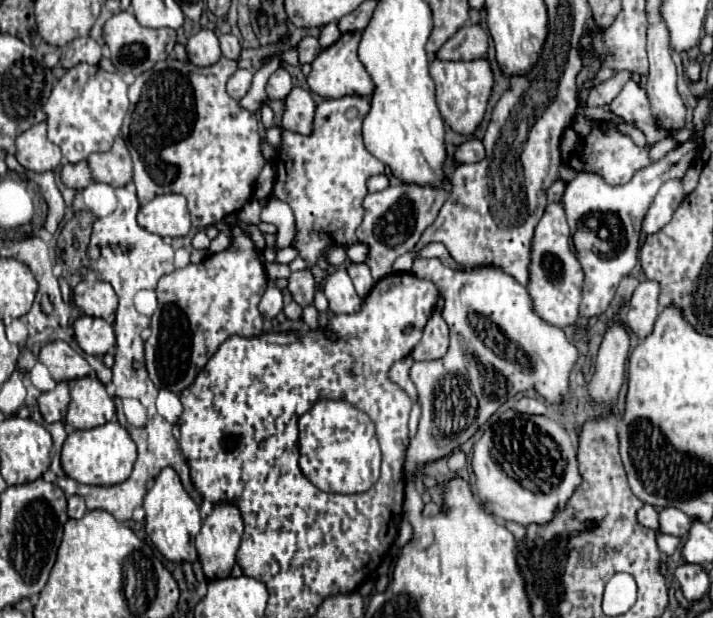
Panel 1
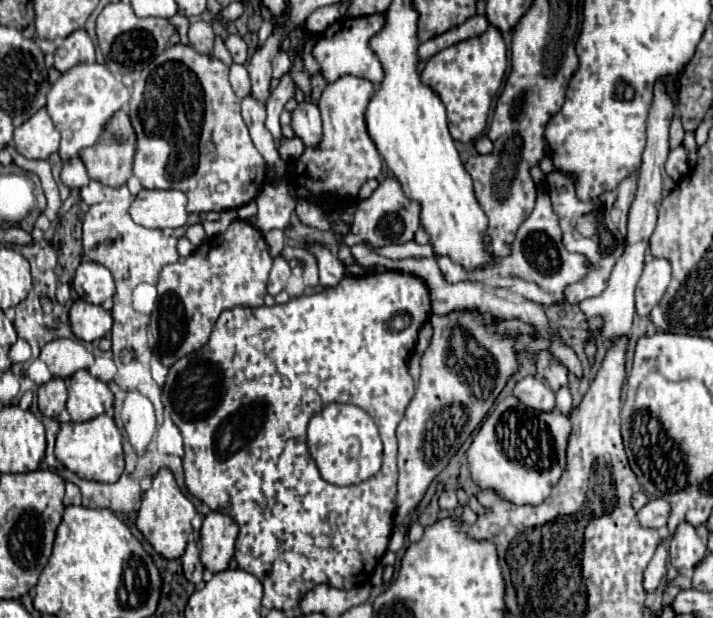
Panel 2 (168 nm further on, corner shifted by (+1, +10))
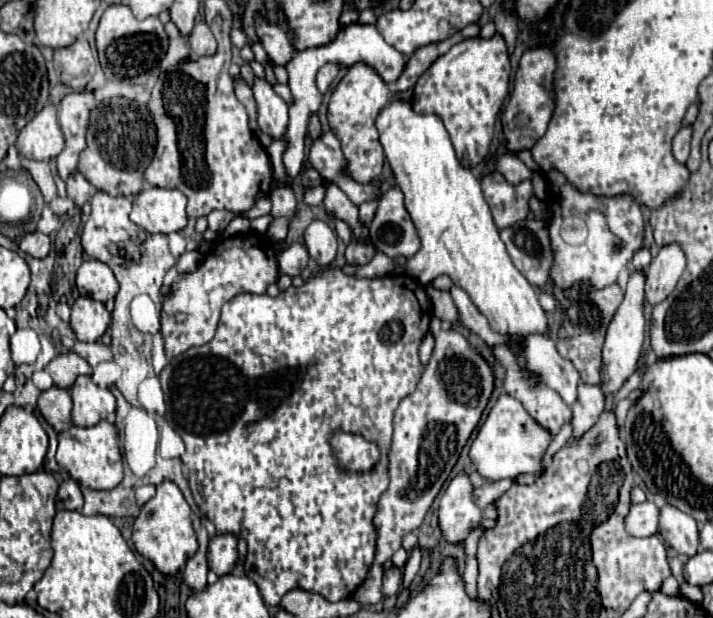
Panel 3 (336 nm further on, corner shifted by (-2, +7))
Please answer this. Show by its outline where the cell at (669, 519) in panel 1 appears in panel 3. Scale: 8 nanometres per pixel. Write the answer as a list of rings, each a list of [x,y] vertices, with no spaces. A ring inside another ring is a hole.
[[[651,501],[631,505],[627,519],[625,519],[625,531],[635,537],[649,537],[657,533],[659,523],[659,507]]]

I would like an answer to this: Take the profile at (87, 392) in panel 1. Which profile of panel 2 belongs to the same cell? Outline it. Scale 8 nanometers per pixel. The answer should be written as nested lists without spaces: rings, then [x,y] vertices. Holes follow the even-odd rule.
[[[78,370],[68,380],[66,410],[72,416],[72,422],[86,422],[100,414],[112,416],[112,404],[114,394],[110,388],[88,370]]]

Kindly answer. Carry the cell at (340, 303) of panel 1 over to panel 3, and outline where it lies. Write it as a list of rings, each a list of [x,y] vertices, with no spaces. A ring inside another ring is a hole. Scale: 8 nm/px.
[[[313,221],[305,229],[305,247],[317,265],[327,267],[337,253],[337,235],[325,221]]]

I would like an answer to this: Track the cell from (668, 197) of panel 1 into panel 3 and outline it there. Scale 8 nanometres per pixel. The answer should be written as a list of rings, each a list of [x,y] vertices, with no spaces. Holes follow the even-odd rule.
[[[685,125],[679,129],[679,133],[675,135],[673,139],[673,155],[677,161],[685,163],[687,157],[689,157],[689,143],[691,143],[691,133],[693,133],[693,127],[691,125]]]

